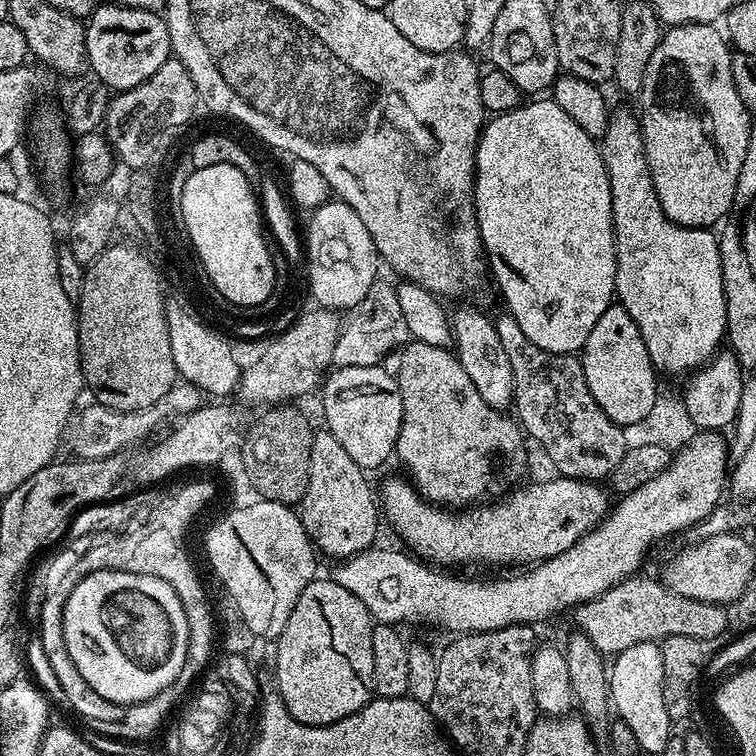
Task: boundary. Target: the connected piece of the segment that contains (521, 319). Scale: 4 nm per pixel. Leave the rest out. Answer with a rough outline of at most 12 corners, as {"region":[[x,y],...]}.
{"region":[[493,115],[476,221],[507,315],[579,353],[616,295],[599,143]]}

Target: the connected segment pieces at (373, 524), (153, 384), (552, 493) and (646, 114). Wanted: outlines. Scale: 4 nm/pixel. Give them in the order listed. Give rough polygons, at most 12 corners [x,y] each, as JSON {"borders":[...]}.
{"borders":[[[327,430],[298,515],[333,561],[377,543],[377,493]],[[113,242],[75,301],[95,403],[133,412],[176,383],[147,251]],[[562,475],[467,510],[388,480],[382,516],[436,566],[549,560],[610,511]],[[711,24],[661,35],[638,93],[666,218],[733,211],[754,120]]]}

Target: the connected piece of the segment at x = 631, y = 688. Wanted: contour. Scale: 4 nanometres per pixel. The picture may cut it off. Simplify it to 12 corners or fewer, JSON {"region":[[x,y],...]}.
{"region":[[638,642],[611,661],[615,715],[659,754],[674,735],[662,654]]}

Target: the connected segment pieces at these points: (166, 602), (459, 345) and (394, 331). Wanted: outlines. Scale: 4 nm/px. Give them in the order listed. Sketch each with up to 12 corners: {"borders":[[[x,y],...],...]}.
{"borders":[[[92,572],[66,602],[73,665],[110,704],[166,690],[186,610],[162,578]],[[460,308],[456,357],[488,408],[511,409],[514,374],[493,317]],[[378,278],[349,313],[332,364],[378,366],[409,343],[395,287]]]}

